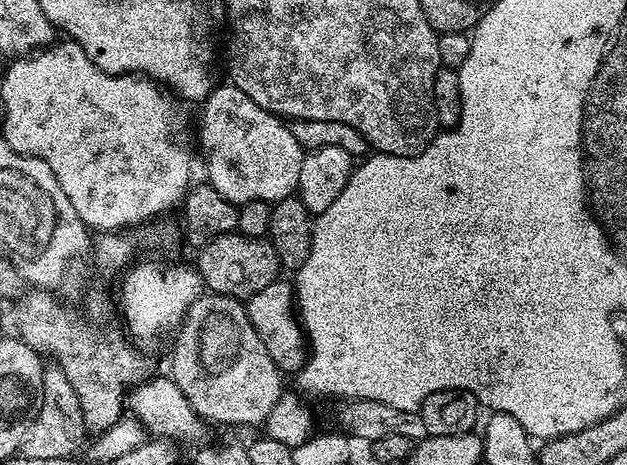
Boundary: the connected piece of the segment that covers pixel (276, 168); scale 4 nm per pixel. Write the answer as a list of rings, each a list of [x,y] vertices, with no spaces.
[[[232,83],[215,84],[214,89],[201,102],[202,109],[202,149],[206,152],[206,177],[205,180],[224,199],[234,205],[241,206],[253,201],[282,201],[285,197],[297,194],[300,183],[300,167],[304,150],[295,139],[290,130],[290,125],[275,113],[270,113],[264,107],[252,103],[244,91],[240,91]]]

